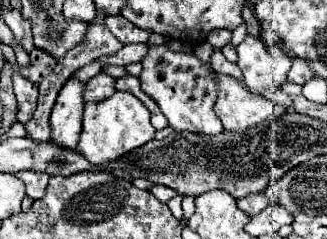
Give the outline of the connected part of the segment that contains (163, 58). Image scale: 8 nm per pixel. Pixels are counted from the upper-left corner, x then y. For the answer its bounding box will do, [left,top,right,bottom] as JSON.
[141,44,223,136]

